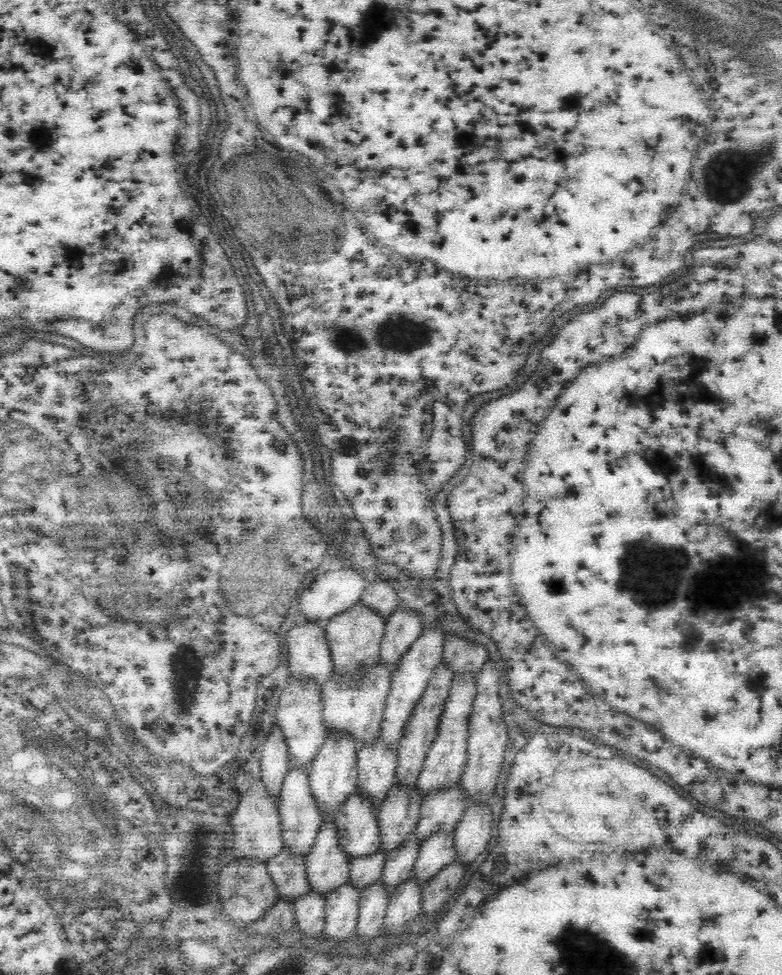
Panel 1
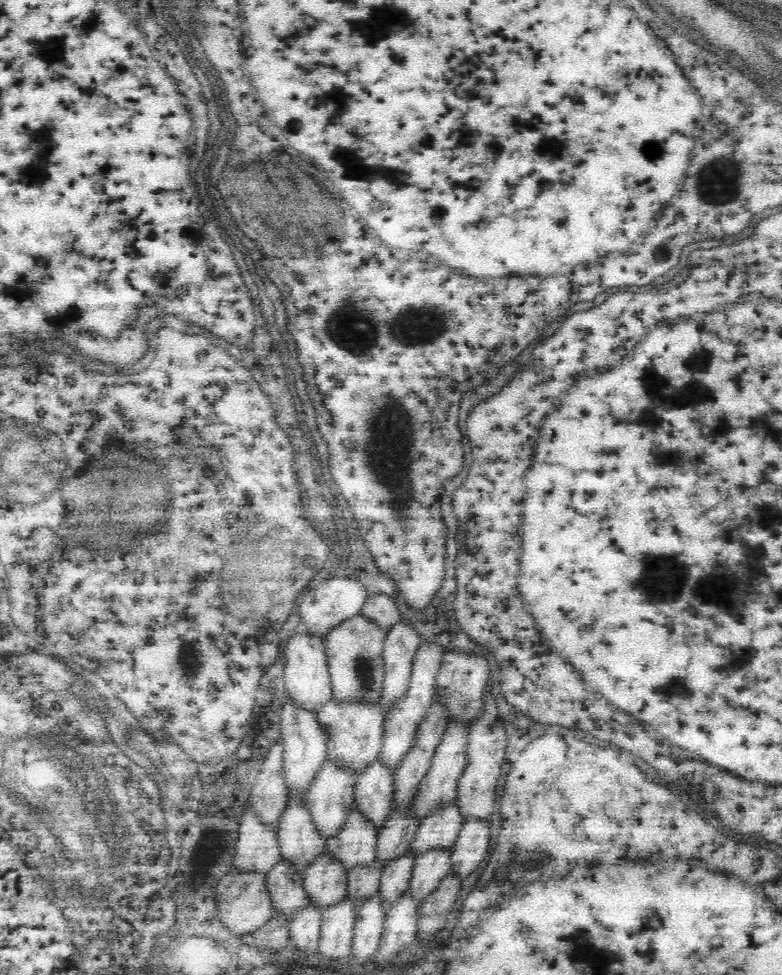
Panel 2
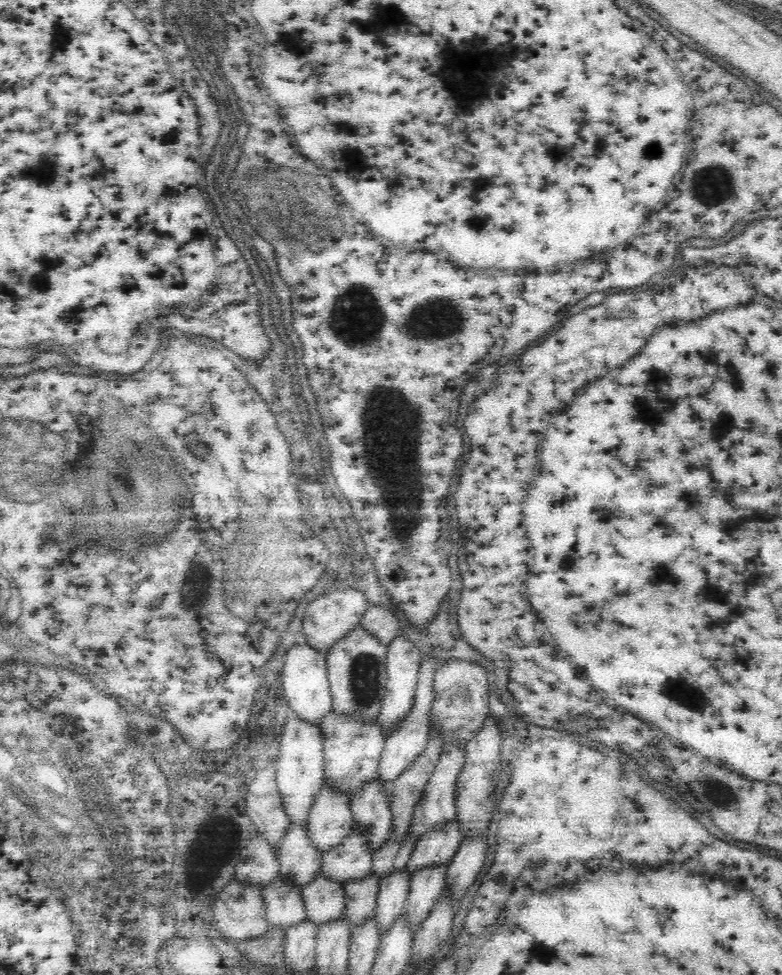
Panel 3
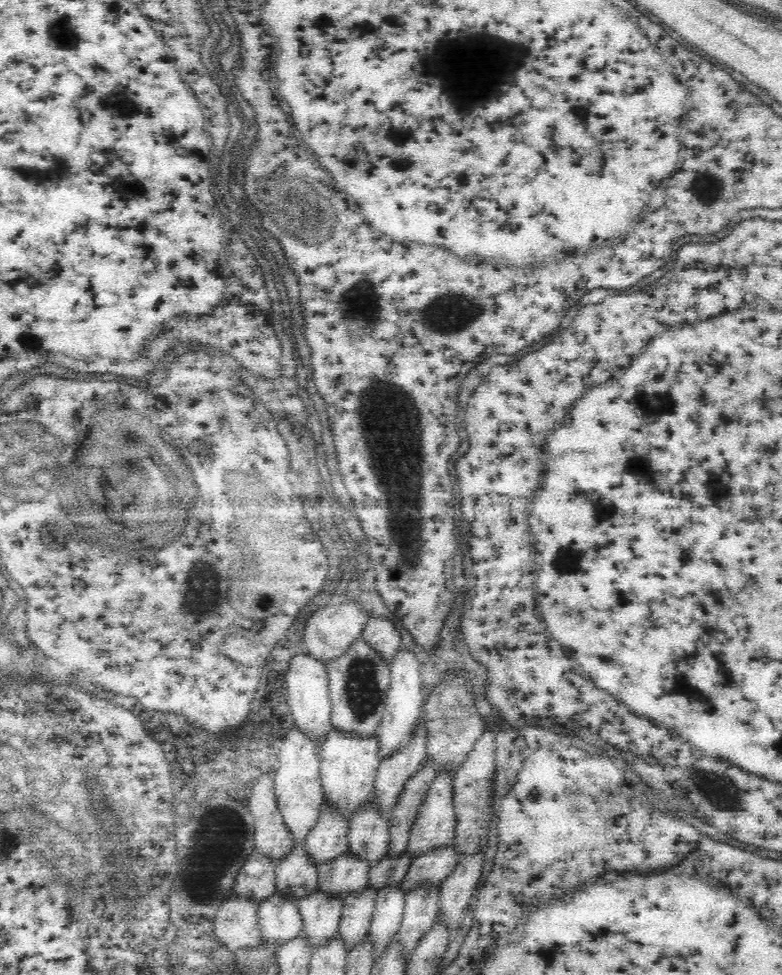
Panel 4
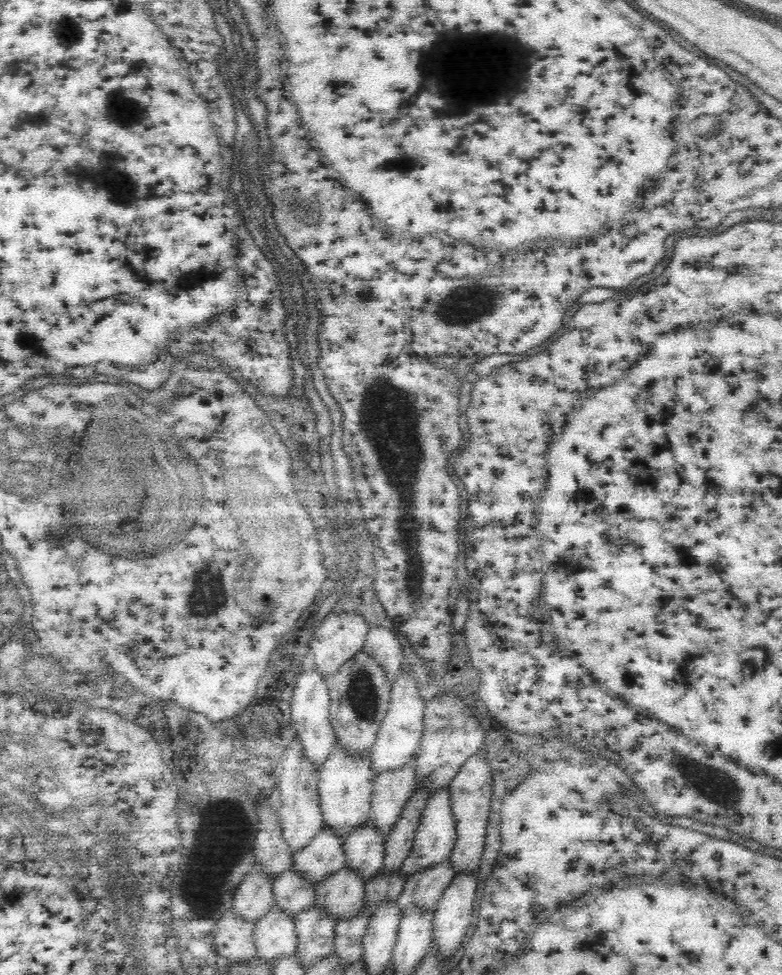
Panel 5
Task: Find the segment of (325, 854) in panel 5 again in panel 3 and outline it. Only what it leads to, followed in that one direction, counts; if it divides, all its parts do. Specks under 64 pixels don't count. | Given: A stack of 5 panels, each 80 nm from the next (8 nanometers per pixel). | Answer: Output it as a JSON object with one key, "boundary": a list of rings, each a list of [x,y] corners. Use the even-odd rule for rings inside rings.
{"boundary":[[[324,783],[310,809],[306,833],[316,851],[325,852],[339,847],[353,829],[350,801],[344,793]]]}

